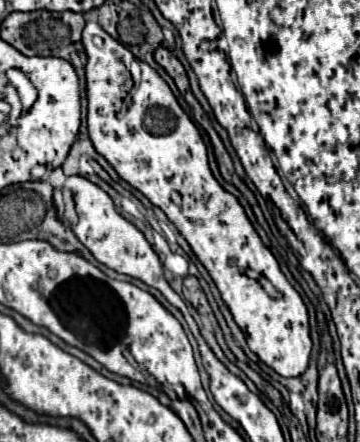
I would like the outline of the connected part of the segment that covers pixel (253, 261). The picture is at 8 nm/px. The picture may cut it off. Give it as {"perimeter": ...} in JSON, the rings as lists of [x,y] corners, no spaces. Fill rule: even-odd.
{"perimeter":[[[92,23],[92,35],[86,35],[86,39],[88,133],[96,151],[124,181],[134,189],[140,189],[178,227],[198,261],[212,275],[234,321],[246,335],[248,347],[260,357],[260,361],[282,377],[302,375],[308,367],[312,349],[306,305],[280,271],[270,249],[264,247],[238,199],[214,179],[198,127],[184,113],[168,83],[150,65],[140,65],[142,79],[138,91],[132,91],[134,83],[130,63],[134,55],[116,39],[108,39],[108,33],[98,23]],[[94,35],[104,39],[102,47],[94,45]],[[172,189],[182,195],[182,207],[172,203]],[[246,269],[264,273],[272,285],[282,291],[282,297],[272,299],[256,279],[250,279],[244,273]]]}

